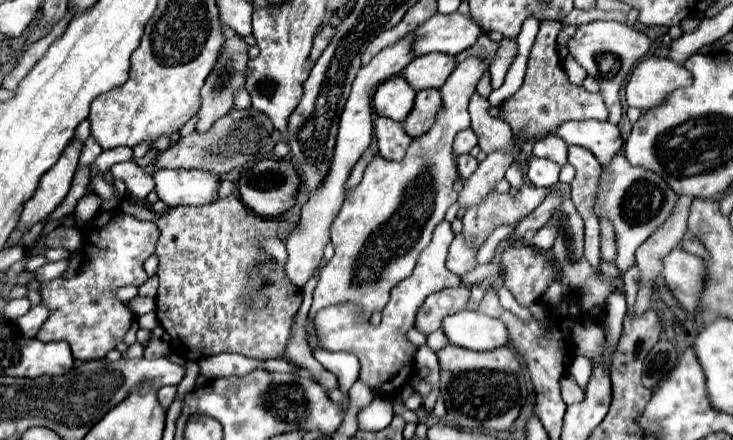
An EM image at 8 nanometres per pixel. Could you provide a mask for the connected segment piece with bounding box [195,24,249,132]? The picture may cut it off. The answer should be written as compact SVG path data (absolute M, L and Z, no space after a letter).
M221 24L221 26L223 26L223 34L225 34L225 46L223 46L223 52L219 54L209 78L205 80L205 84L201 88L201 106L197 112L199 120L195 126L197 132L207 132L217 118L223 118L225 114L229 114L229 110L233 110L233 106L235 106L235 102L233 102L235 92L245 88L245 66L249 62L249 56L247 56L249 46L243 42L243 38L233 34L233 30L229 26L225 26L225 24Z

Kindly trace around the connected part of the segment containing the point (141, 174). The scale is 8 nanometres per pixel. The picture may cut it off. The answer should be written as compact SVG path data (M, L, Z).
M119 162L111 166L111 174L115 178L125 180L126 193L135 198L145 198L153 190L153 178L151 174L137 166L135 162Z

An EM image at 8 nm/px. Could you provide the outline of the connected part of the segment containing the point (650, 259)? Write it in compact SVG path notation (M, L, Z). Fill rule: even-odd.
M679 196L677 206L673 208L673 214L653 232L635 252L637 266L641 270L643 286L639 290L637 302L633 310L627 310L627 314L643 314L651 306L651 294L653 294L653 282L661 274L661 258L669 254L685 236L687 232L687 212L691 206L689 196Z

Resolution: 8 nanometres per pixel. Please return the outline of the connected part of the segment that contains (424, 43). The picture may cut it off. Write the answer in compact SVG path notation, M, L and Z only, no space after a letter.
M459 12L453 14L435 14L415 30L415 56L429 52L443 52L449 56L457 56L459 52L471 48L477 38L483 34L481 26L473 22L471 16L463 16Z

